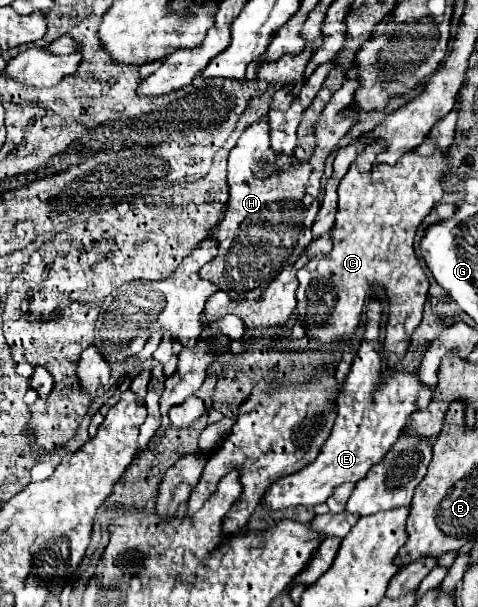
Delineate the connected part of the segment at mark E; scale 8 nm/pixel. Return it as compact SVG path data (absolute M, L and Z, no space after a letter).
M374 296L366 306L366 326L360 348L354 356L350 374L342 394L338 396L338 418L332 428L330 438L322 446L316 460L304 466L300 472L276 480L264 496L268 510L282 510L292 506L316 506L328 500L336 486L344 482L358 482L366 472L378 464L384 454L390 450L394 440L398 440L402 428L406 428L410 414L418 408L426 408L432 398L432 388L420 384L416 374L410 372L382 372L382 354L380 354L380 320L382 320L382 302Z

